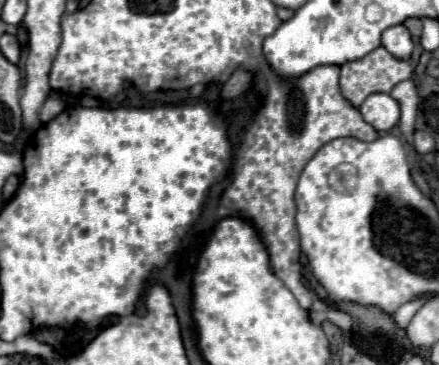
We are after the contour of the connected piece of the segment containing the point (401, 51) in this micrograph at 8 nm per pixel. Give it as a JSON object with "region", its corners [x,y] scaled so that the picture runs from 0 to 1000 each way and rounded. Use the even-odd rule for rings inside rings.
{"region":[[[895,68],[895,74],[877,79],[868,118],[904,162],[932,162],[936,156],[941,112],[936,112],[936,90],[927,85],[923,68]]]}

